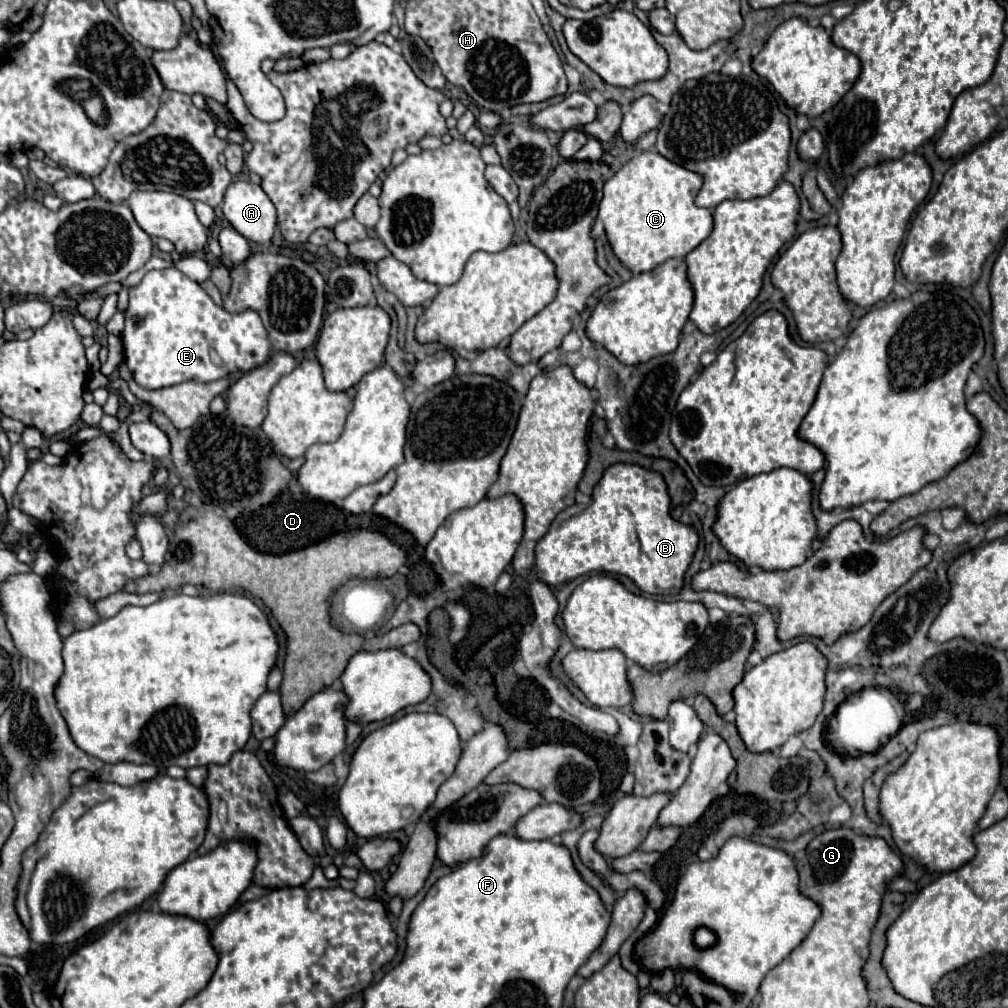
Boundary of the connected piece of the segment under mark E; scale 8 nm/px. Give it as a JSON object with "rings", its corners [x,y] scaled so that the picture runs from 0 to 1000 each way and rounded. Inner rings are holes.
{"rings":[[[174,264],[150,268],[140,282],[128,286],[128,306],[124,308],[120,339],[124,363],[132,371],[132,377],[146,387],[184,377],[211,379],[227,369],[245,369],[259,363],[269,349],[265,329],[251,308],[241,312],[221,308],[193,278]],[[134,315],[140,319],[136,321]]]}

